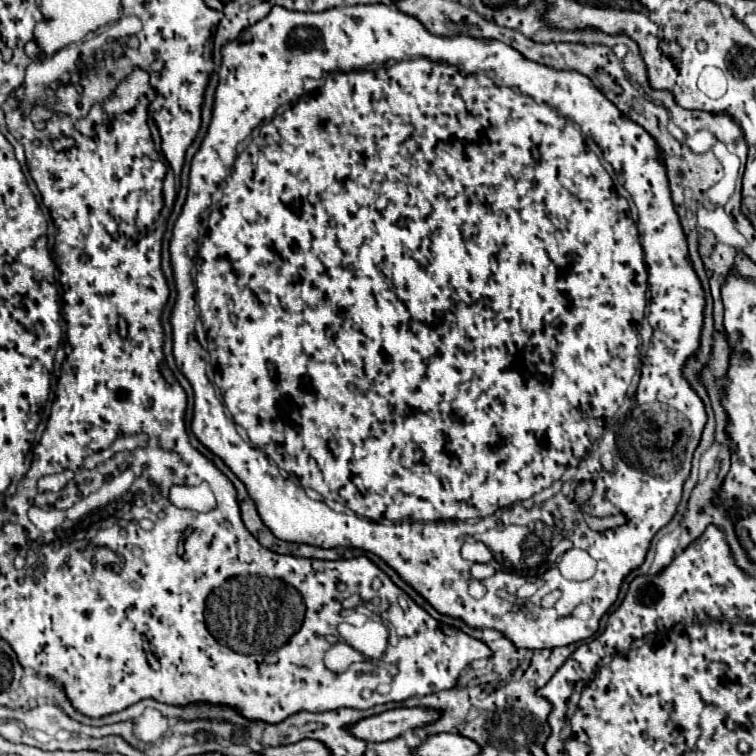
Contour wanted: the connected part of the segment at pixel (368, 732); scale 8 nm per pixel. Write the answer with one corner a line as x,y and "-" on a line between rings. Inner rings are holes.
420,707
390,709
380,715
372,715
372,717
364,717
356,721
356,725
350,725
348,731
362,741
388,741
388,739
404,735
408,729
416,729
438,717
440,717
438,711
428,711

